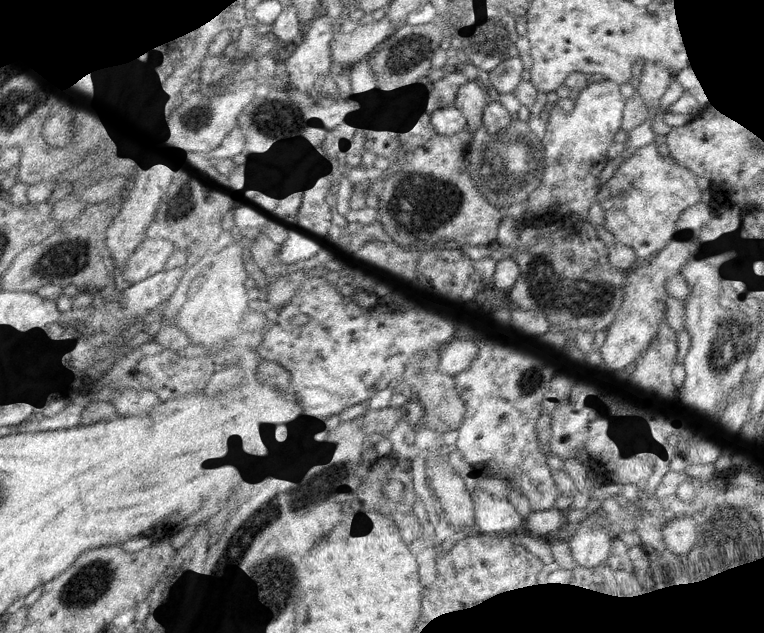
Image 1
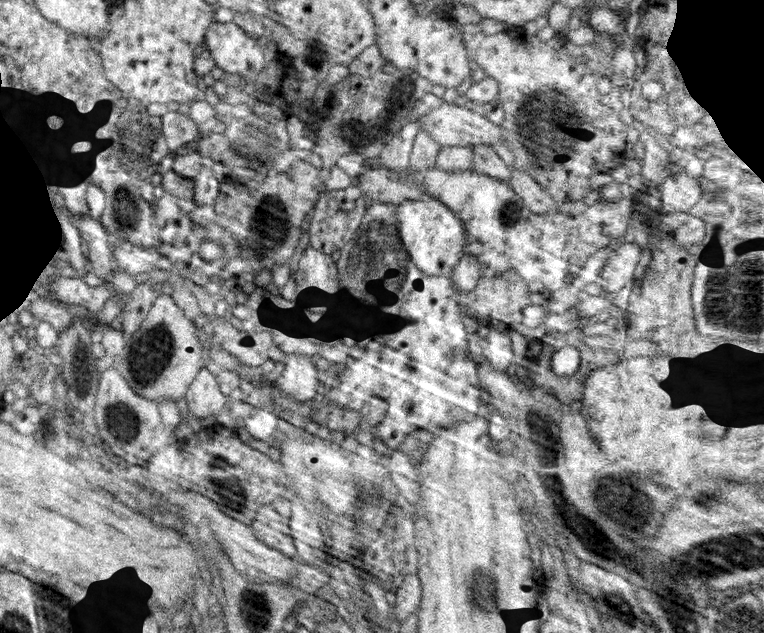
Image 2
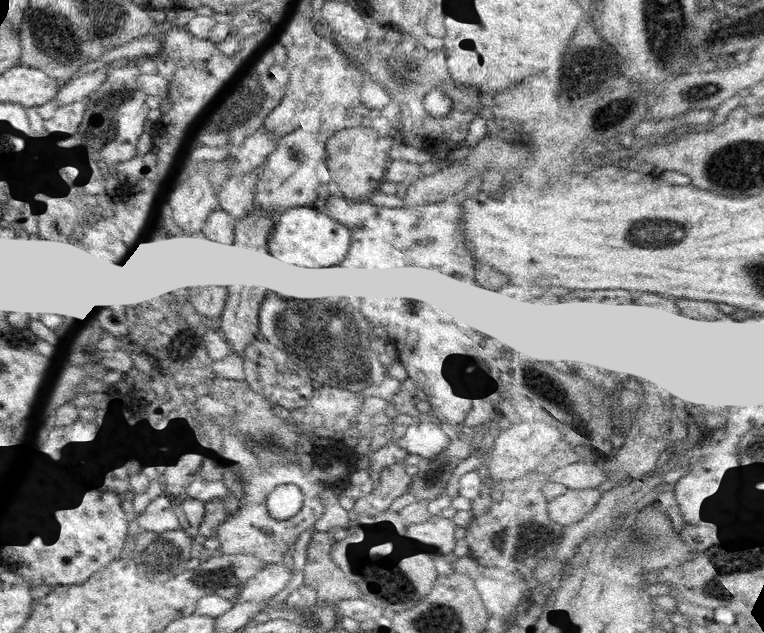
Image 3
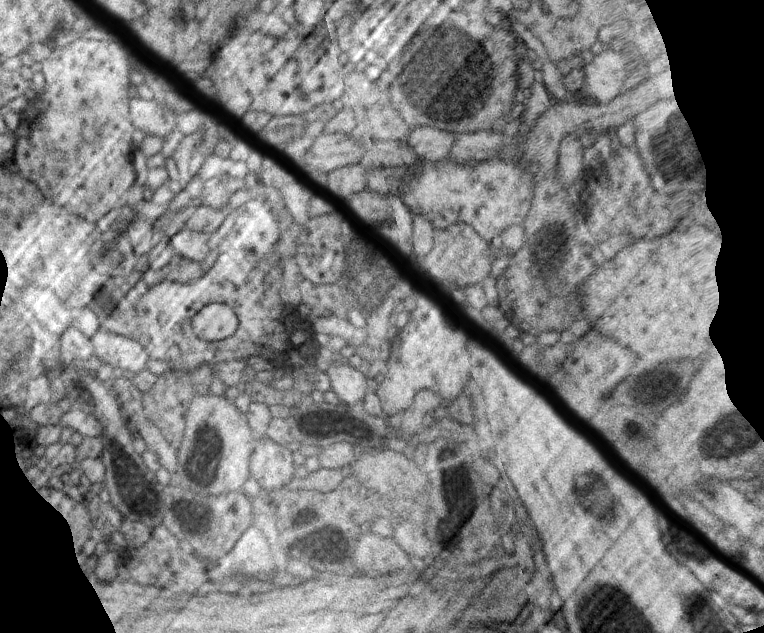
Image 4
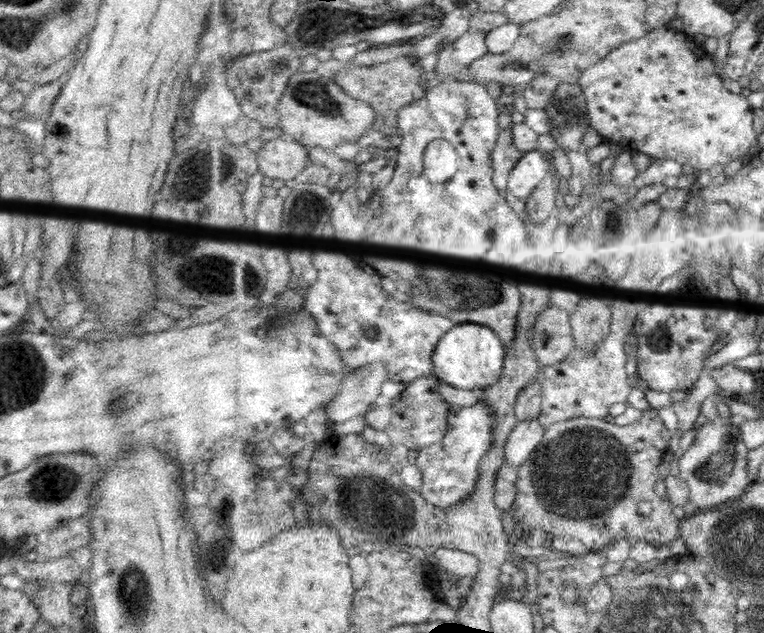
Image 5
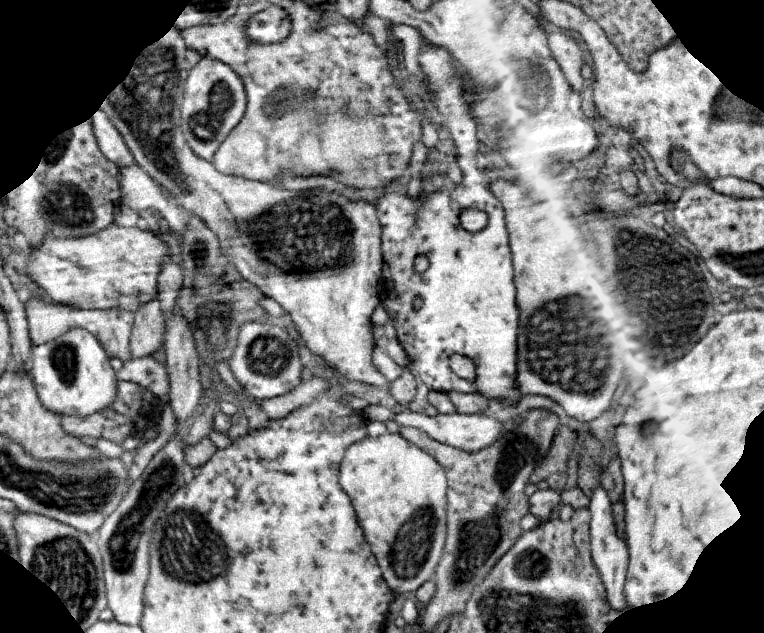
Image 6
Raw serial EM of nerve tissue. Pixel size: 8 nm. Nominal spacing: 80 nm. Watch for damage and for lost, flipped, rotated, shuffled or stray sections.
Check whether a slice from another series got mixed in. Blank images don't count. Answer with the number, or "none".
6

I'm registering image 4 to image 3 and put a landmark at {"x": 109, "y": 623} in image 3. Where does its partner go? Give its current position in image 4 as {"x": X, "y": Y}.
{"x": 26, "y": 244}

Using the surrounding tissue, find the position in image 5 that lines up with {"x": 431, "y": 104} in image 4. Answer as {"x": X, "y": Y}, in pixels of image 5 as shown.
{"x": 561, "y": 448}

